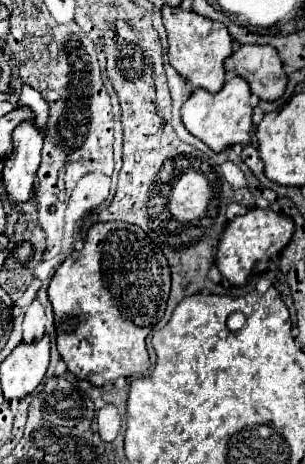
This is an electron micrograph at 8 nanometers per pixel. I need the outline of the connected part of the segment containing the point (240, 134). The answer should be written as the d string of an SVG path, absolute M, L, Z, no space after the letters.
M229 78L223 86L221 92L211 94L203 88L197 88L191 98L183 104L181 108L181 120L185 124L185 128L197 136L199 140L203 140L213 152L221 152L233 144L241 144L247 146L249 138L251 138L251 116L253 116L253 108L251 108L251 90L249 84L243 78Z

